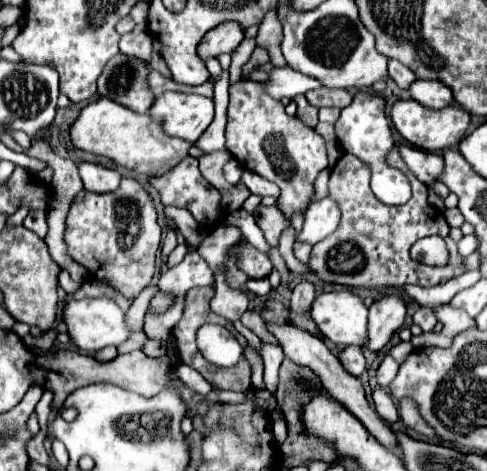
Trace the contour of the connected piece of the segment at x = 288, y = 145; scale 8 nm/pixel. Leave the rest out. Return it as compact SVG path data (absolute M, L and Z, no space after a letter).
M240 80L230 86L226 146L240 164L278 184L280 196L276 206L288 220L294 212L306 212L314 196L314 180L328 168L324 138L304 126L296 116L288 116L284 104L266 94L260 82L252 80Z

